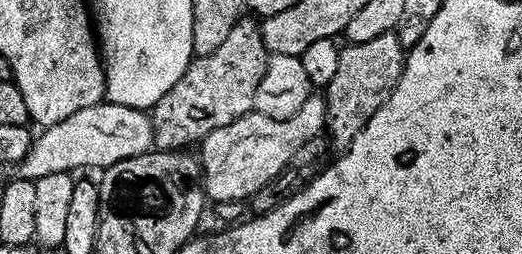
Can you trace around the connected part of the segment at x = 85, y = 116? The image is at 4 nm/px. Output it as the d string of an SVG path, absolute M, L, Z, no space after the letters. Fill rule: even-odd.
M104 102L93 106L89 110L81 110L81 114L73 114L73 118L67 118L57 126L46 129L43 137L32 143L29 154L17 165L17 176L20 180L40 180L49 178L49 174L79 174L82 168L100 168L106 170L112 168L117 162L125 162L129 158L144 156L155 148L155 122L146 111L137 108L117 106L110 102Z

